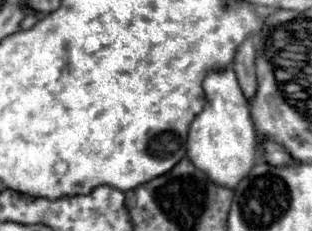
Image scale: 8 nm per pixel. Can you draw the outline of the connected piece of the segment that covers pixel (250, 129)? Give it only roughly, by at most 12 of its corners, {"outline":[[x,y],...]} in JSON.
{"outline":[[233,69],[209,71],[187,157],[215,185],[257,159],[249,103]]}

